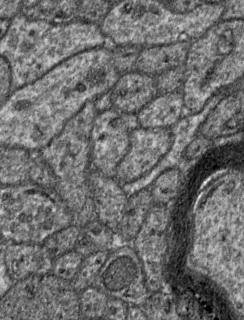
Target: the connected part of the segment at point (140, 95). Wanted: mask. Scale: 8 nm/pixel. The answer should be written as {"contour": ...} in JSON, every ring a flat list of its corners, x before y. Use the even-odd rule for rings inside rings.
{"contour":[[133,71,120,76,111,90,111,99,120,113,137,114,158,94,155,76]]}

